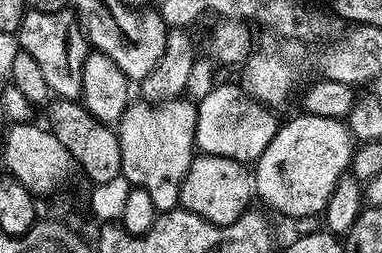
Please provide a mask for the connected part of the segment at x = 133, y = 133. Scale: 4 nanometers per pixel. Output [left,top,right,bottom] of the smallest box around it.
[116,97,197,213]

